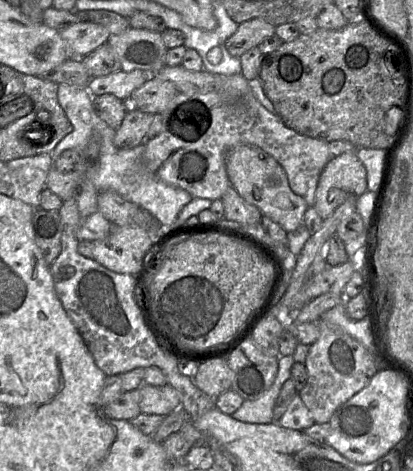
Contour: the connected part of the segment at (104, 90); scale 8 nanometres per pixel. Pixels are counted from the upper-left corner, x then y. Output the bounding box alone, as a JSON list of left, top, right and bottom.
[86,70,151,105]

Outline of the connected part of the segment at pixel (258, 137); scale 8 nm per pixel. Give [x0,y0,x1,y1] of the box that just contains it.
[143,73,335,206]

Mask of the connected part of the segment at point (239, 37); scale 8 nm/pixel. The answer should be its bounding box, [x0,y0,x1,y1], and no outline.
[225,18,275,58]

